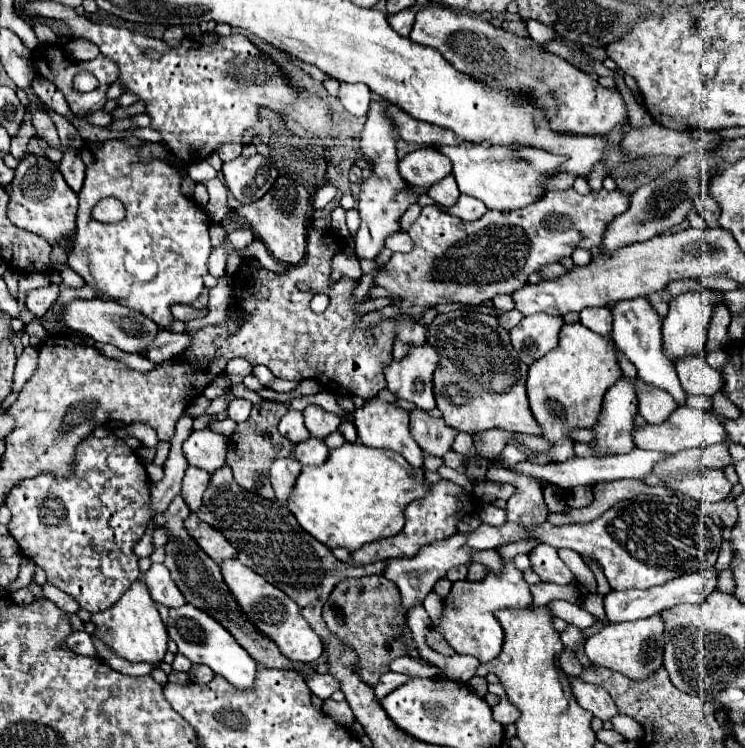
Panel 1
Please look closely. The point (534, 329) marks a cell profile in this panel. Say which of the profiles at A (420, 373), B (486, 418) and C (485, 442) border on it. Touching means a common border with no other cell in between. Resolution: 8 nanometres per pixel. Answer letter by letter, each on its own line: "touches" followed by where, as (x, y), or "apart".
A: apart
B: touches (516, 350)
C: apart

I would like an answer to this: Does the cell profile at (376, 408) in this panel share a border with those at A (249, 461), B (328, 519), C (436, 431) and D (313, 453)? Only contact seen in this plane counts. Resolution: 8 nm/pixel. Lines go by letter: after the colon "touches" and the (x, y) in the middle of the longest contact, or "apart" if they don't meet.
A: apart
B: touches (390, 450)
C: touches (412, 436)
D: apart

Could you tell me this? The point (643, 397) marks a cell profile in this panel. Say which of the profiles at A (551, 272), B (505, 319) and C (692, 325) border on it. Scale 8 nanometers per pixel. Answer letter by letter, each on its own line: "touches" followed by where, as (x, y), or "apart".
A: apart
B: apart
C: apart

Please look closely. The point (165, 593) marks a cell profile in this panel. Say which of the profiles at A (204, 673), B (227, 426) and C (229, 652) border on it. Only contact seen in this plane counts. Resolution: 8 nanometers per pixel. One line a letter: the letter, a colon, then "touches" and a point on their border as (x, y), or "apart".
A: apart
B: apart
C: touches (178, 606)

